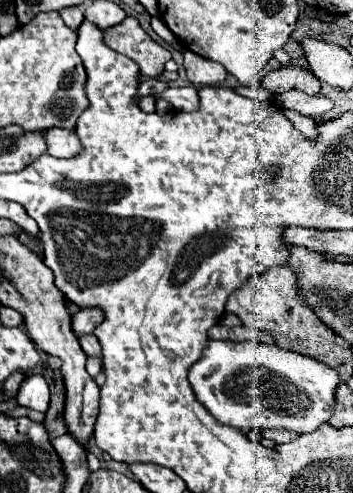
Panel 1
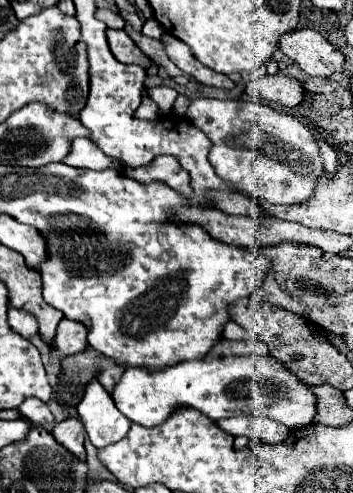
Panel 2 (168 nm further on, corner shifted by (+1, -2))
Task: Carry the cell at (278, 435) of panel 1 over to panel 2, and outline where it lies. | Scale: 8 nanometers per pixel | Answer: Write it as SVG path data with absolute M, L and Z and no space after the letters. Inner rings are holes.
M238 415L232 419L220 419L216 421L216 425L220 429L224 429L226 433L238 437L238 435L246 435L248 439L258 439L262 443L282 443L288 437L288 427L272 421L272 419L264 419L264 417L256 417L256 415Z

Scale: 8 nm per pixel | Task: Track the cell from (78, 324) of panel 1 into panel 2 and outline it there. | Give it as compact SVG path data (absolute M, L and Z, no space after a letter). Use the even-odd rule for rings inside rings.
M62 319L56 329L56 339L52 345L52 353L62 359L66 355L76 355L86 349L86 327L72 319Z

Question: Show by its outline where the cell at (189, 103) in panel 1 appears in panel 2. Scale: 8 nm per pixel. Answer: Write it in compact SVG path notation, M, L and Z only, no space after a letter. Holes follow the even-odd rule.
M190 97L186 117L210 135L214 145L208 159L224 181L236 183L256 199L280 205L300 203L312 195L316 177L322 173L322 159L310 129L296 117L254 101L218 101L206 97Z

